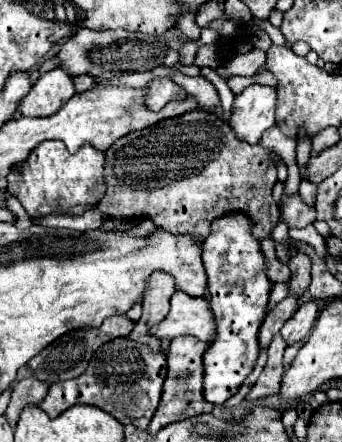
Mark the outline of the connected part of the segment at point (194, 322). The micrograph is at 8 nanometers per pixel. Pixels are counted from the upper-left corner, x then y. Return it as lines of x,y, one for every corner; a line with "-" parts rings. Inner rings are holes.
176,291
170,299
168,315
158,325
154,325
150,333
158,335
160,339
194,335
200,341
212,341
216,323
206,299
190,297
184,291

